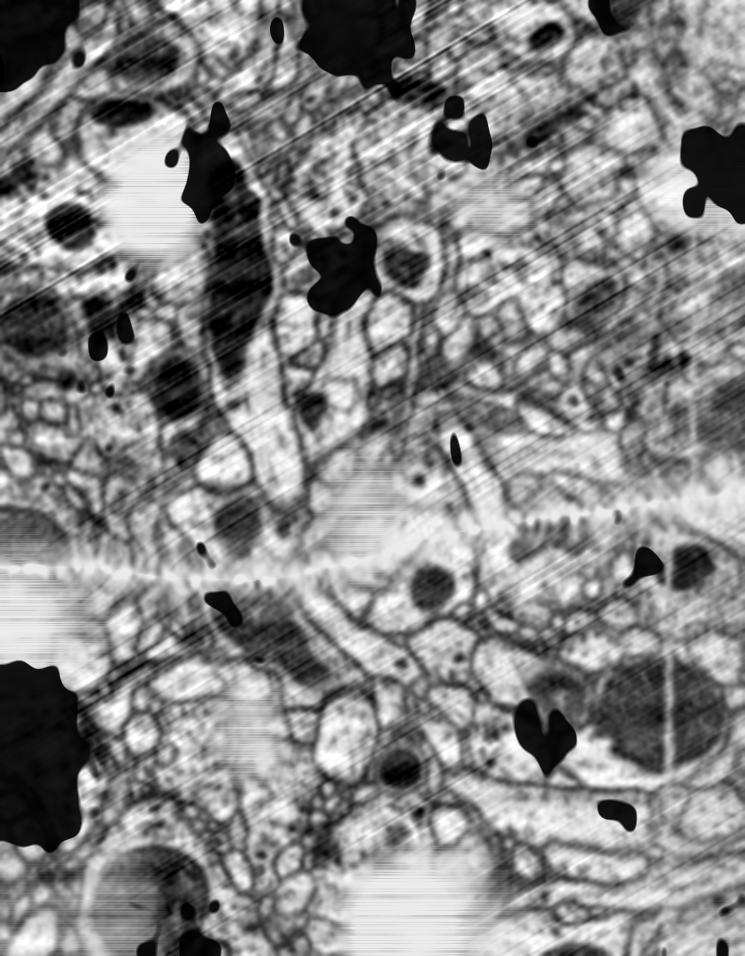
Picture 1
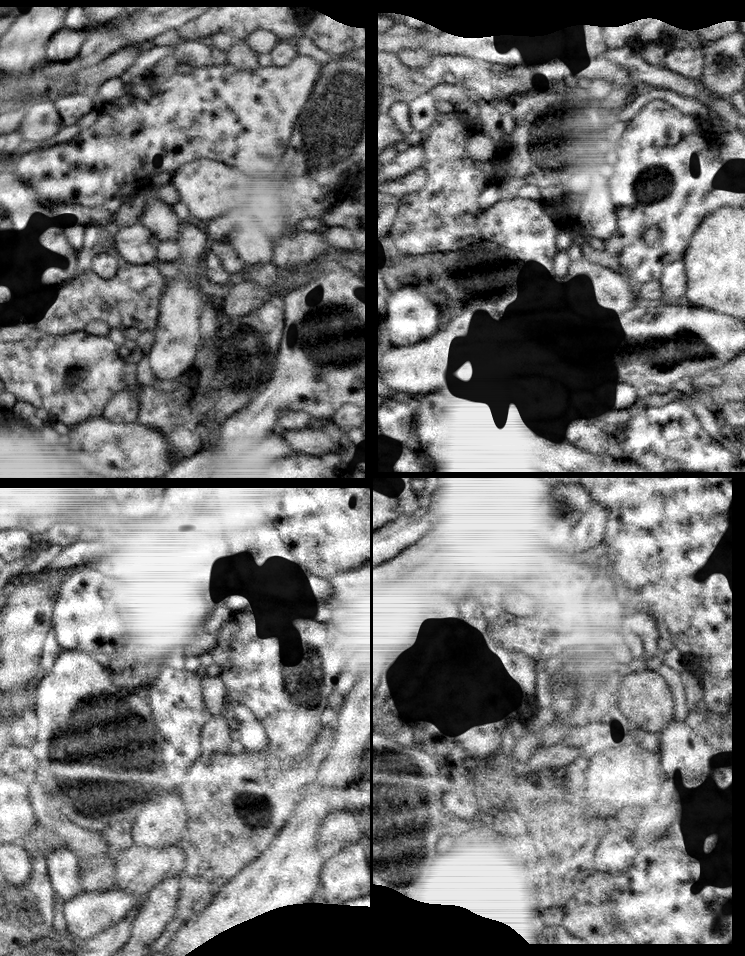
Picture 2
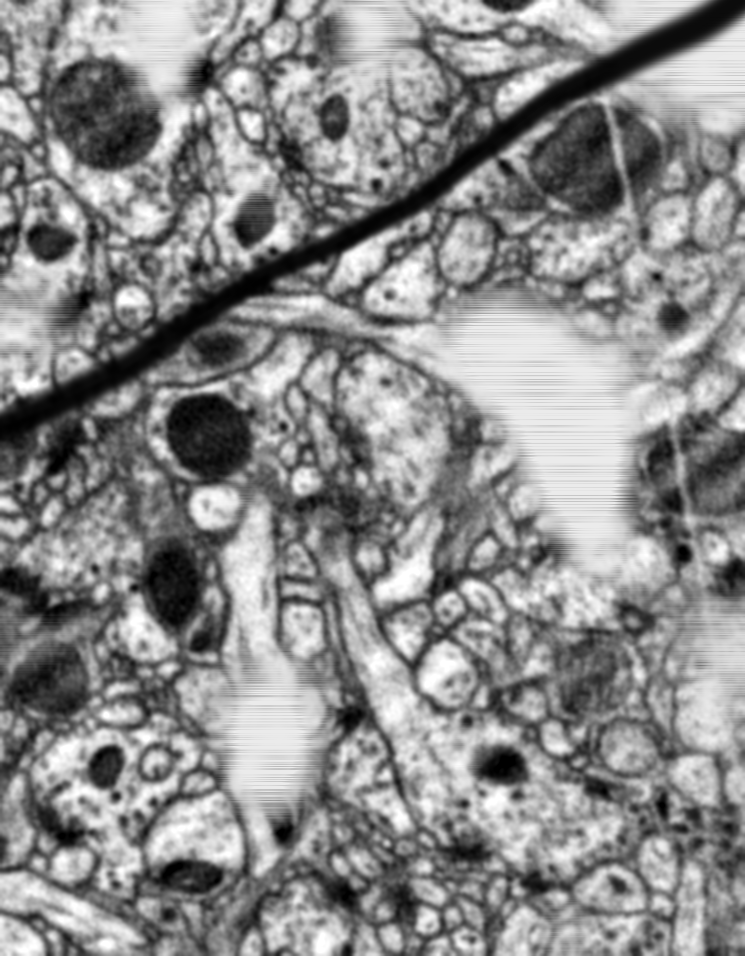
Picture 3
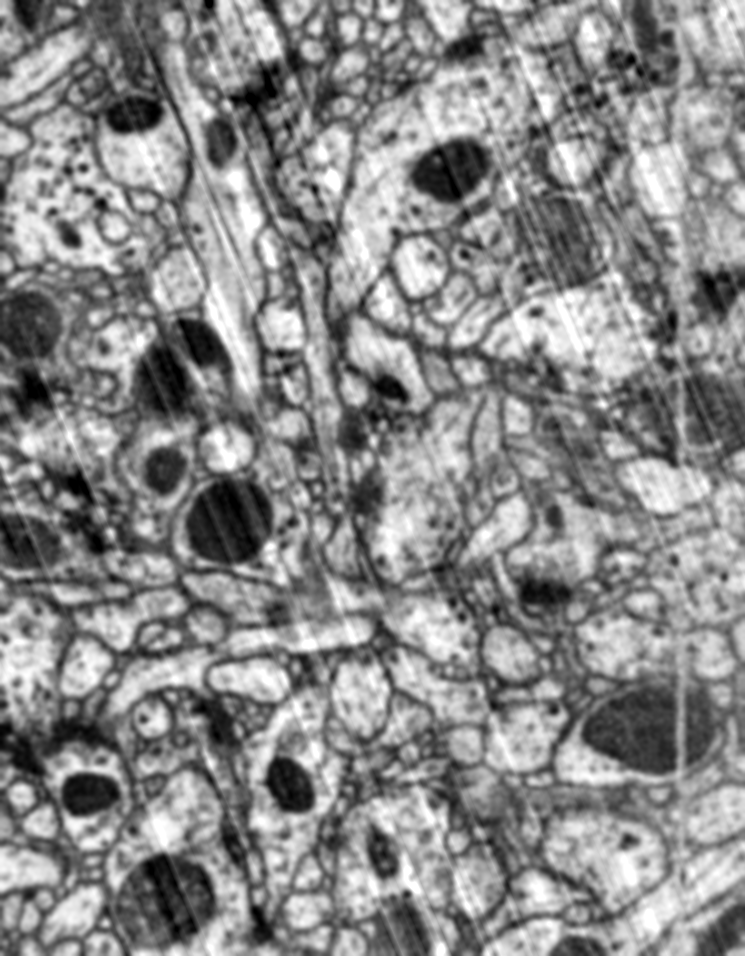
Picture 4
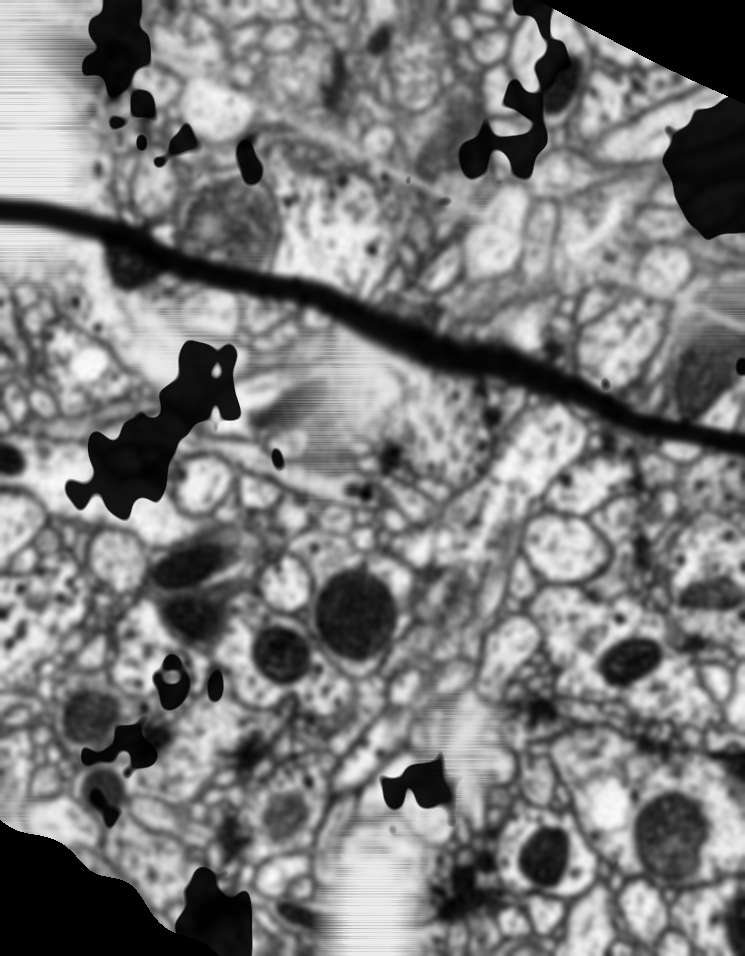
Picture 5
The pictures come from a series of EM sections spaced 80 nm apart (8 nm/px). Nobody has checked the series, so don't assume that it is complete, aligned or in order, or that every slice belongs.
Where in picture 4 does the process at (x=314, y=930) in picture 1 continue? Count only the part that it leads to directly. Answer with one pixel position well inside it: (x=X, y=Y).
(x=347, y=949)

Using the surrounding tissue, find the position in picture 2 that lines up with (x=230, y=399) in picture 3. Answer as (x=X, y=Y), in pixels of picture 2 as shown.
(x=297, y=360)

